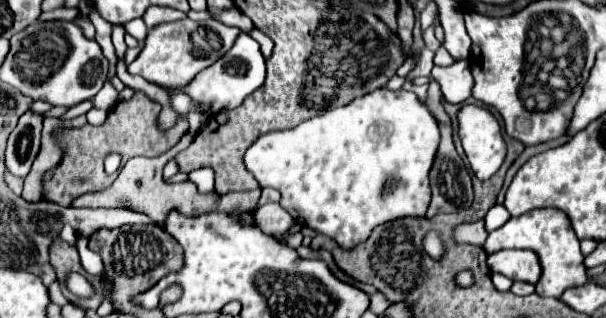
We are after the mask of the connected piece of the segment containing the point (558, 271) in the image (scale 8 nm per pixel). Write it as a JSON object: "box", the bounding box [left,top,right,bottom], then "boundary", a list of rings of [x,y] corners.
{"box":[483,209,587,297],"boundary":[[[533,209],[521,217],[511,217],[499,231],[489,233],[483,249],[487,253],[497,253],[501,249],[531,249],[541,261],[541,279],[535,283],[535,291],[541,297],[561,297],[569,287],[579,287],[587,283],[587,271],[583,265],[583,255],[579,251],[579,239],[575,237],[569,217],[559,209]]]}

